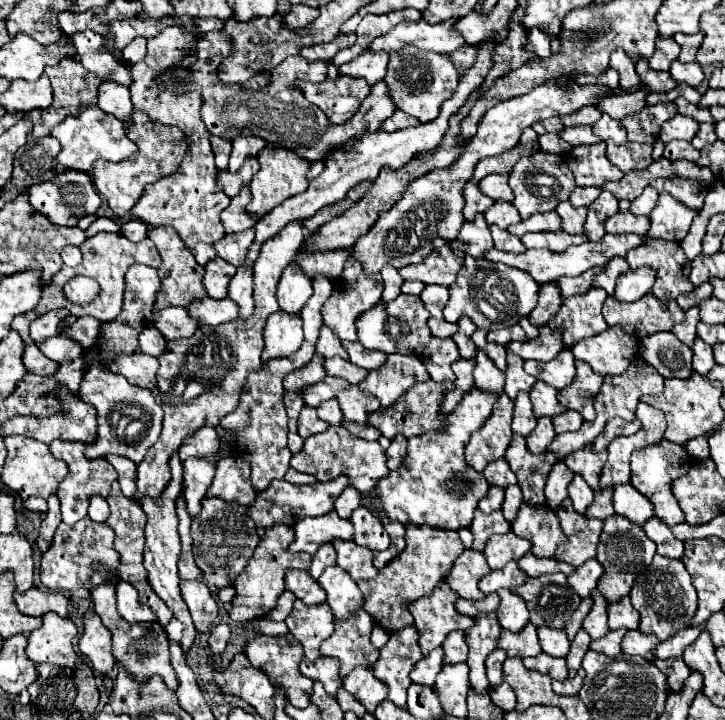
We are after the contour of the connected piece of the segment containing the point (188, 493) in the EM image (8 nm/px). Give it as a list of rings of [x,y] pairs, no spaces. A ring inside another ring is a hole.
[[[195,458],[183,462],[183,498],[187,506],[187,514],[195,518],[201,512],[201,500],[205,498],[211,480],[215,476],[215,462],[207,458]]]

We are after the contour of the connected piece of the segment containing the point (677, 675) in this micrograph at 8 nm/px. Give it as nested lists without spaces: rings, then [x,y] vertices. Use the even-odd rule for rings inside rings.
[[[681,656],[679,658],[667,658],[667,660],[655,658],[653,664],[663,674],[667,674],[667,684],[669,684],[671,692],[677,692],[683,686],[683,680],[689,676],[689,666],[685,664],[685,660]]]

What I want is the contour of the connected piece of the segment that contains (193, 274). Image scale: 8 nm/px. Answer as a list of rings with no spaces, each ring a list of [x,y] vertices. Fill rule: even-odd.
[[[157,226],[149,232],[149,238],[155,242],[159,254],[163,256],[163,264],[159,268],[159,278],[161,278],[161,290],[157,292],[157,302],[153,306],[153,312],[159,312],[169,306],[189,306],[193,300],[205,298],[207,292],[203,288],[203,272],[205,268],[197,264],[195,256],[187,248],[187,244],[181,240],[181,236],[171,228],[171,226]]]

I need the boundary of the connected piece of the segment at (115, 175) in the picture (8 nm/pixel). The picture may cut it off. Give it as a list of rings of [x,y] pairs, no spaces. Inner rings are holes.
[[[133,110],[133,126],[129,128],[127,136],[139,146],[139,152],[131,160],[123,160],[119,164],[97,160],[93,172],[93,182],[99,194],[103,194],[109,202],[109,208],[117,216],[127,216],[131,208],[137,204],[139,196],[143,194],[147,184],[153,184],[155,180],[169,176],[171,172],[179,170],[181,160],[185,158],[185,144],[183,144],[183,132],[175,126],[163,126],[157,122],[151,122],[151,118],[145,112]]]

